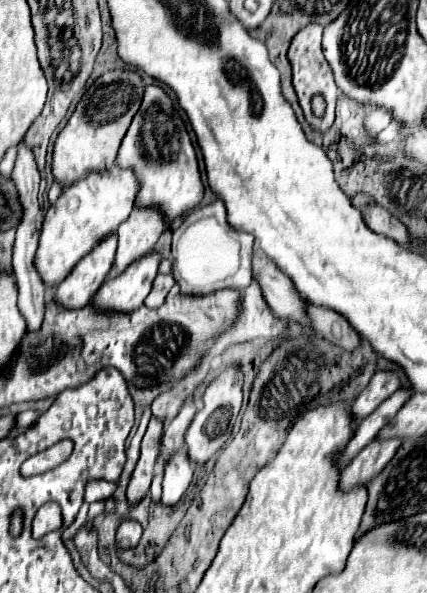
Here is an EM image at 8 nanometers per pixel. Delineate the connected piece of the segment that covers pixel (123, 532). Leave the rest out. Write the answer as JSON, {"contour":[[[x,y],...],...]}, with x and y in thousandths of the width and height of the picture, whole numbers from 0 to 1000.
{"contour":[[[293,875],[283,885],[279,885],[279,895],[274,895],[274,919],[283,926],[302,926],[302,922],[316,922],[330,909],[330,899],[335,899],[335,889],[326,885],[326,879],[316,875]]]}

